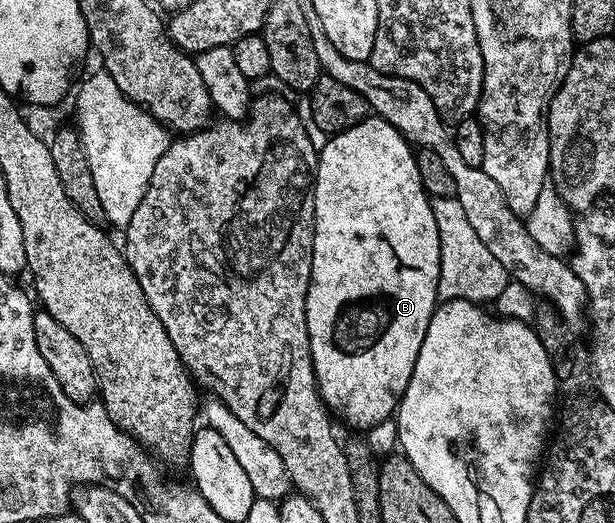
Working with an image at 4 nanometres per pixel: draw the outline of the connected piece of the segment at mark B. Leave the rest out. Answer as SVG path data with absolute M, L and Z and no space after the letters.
M376 114L365 117L363 122L351 126L342 132L334 132L329 140L319 148L317 170L313 186L313 265L307 290L307 334L311 346L313 369L317 379L317 389L325 407L338 421L350 424L353 428L368 430L379 422L390 419L397 411L401 396L411 382L411 374L415 370L415 358L419 358L419 346L423 346L423 338L427 334L427 326L431 322L431 314L439 303L437 283L439 282L439 226L435 226L433 200L419 178L419 166L414 149L391 122L381 119Z

